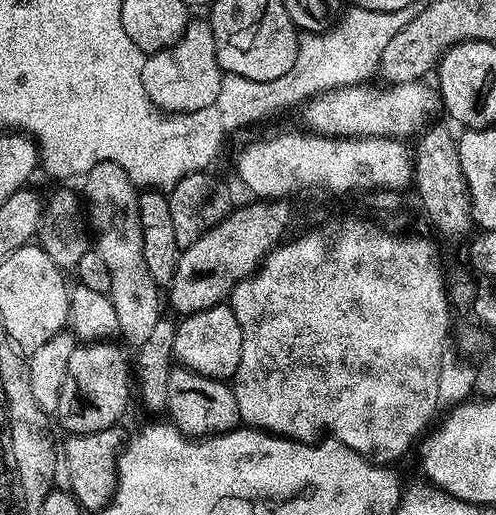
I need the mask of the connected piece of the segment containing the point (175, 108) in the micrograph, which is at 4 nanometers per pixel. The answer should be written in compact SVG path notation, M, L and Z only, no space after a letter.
M191 18L180 41L176 41L176 45L163 51L157 51L155 55L146 55L142 61L144 93L150 98L150 104L163 113L185 113L212 105L220 93L223 74L222 67L216 57L216 41L212 37L210 24L205 18Z

